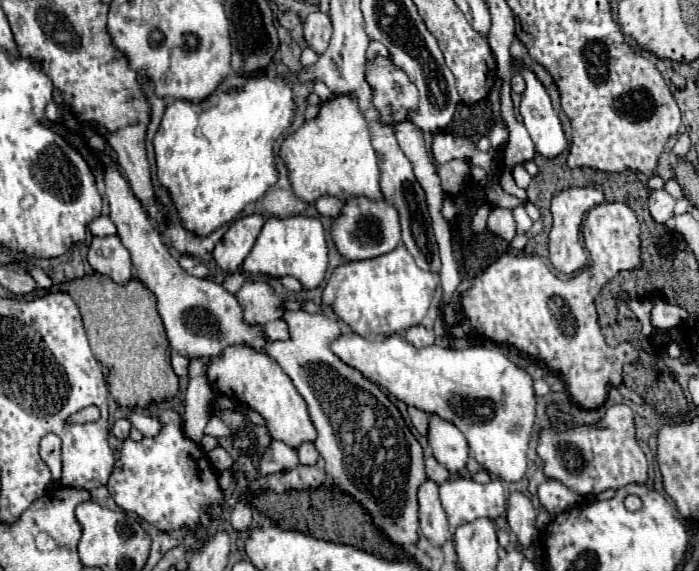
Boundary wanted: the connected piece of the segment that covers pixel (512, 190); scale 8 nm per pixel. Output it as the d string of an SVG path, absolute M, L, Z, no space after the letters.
M502 173L502 177L500 177L500 187L502 187L506 193L510 193L510 195L522 199L522 201L526 201L526 191L520 189L520 187L514 183L512 173Z

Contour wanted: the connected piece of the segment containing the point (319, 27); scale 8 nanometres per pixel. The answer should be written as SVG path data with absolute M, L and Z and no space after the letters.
M314 11L306 17L304 21L304 37L308 41L308 45L320 55L326 51L328 43L330 43L330 35L332 35L332 21L326 13L322 11Z

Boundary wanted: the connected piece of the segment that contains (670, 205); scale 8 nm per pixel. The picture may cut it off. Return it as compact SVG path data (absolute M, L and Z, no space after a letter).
M658 189L658 191L650 191L648 197L648 207L650 213L654 217L654 221L658 223L668 223L670 217L674 215L674 197L670 193L666 193L666 189Z

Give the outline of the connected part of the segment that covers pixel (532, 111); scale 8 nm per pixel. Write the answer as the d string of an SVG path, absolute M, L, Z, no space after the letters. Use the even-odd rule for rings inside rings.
M520 59L514 61L514 67L526 79L526 91L522 93L520 101L520 115L536 145L536 151L544 157L556 157L566 153L568 141L544 85Z

